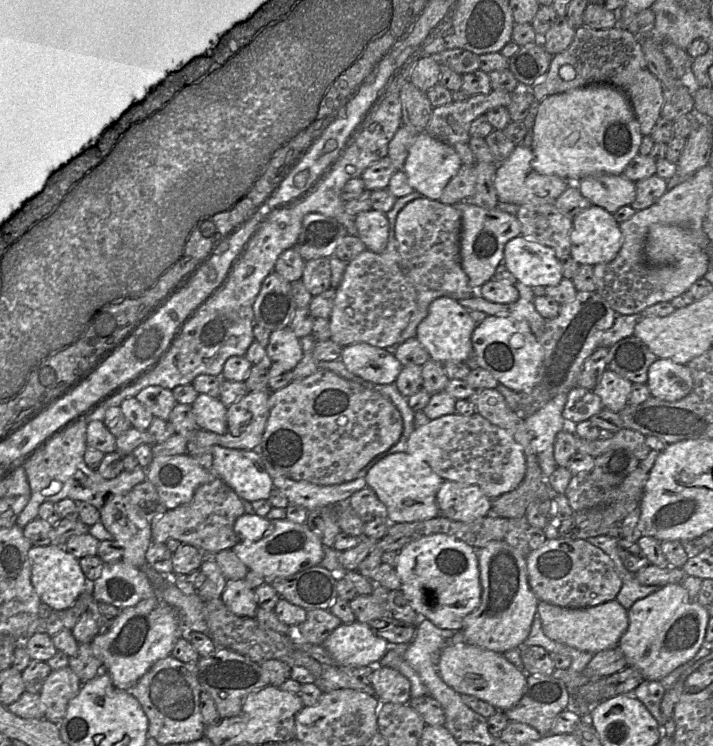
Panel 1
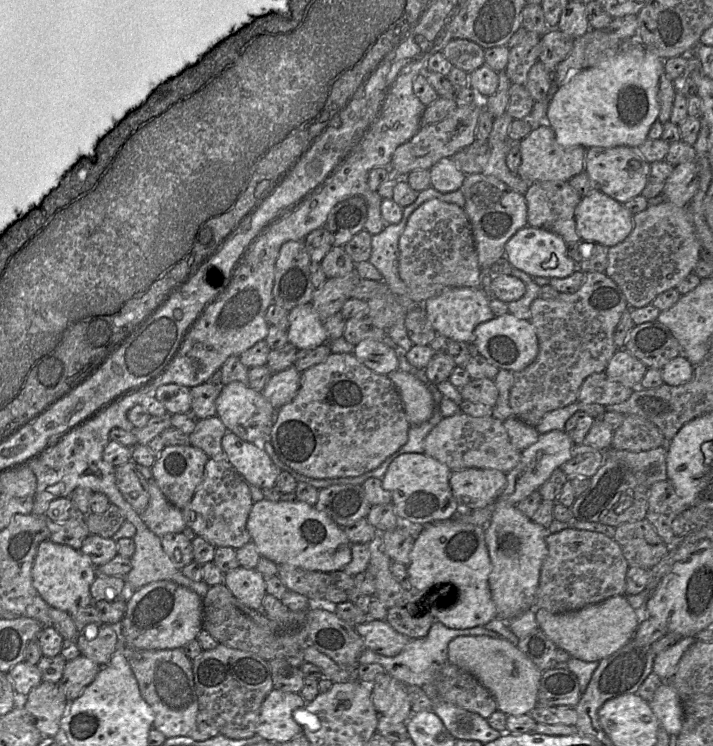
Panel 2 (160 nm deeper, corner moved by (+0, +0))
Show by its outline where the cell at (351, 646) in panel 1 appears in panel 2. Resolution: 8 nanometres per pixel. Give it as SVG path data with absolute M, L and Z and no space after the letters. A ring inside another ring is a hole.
M368 619L355 627L366 649L384 656L396 656L410 641L394 630L386 620Z

